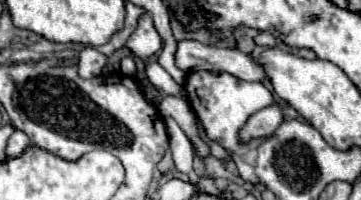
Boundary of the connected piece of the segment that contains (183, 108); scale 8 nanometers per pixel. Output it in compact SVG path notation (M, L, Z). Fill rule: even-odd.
M164 95L164 97L162 97L162 109L164 109L162 113L172 115L172 117L180 123L182 131L192 139L194 147L198 149L198 155L200 155L200 157L206 157L210 151L208 151L206 143L204 143L204 141L200 139L200 135L198 135L198 129L196 129L196 123L194 123L190 105L188 105L184 99L180 99L180 97Z

